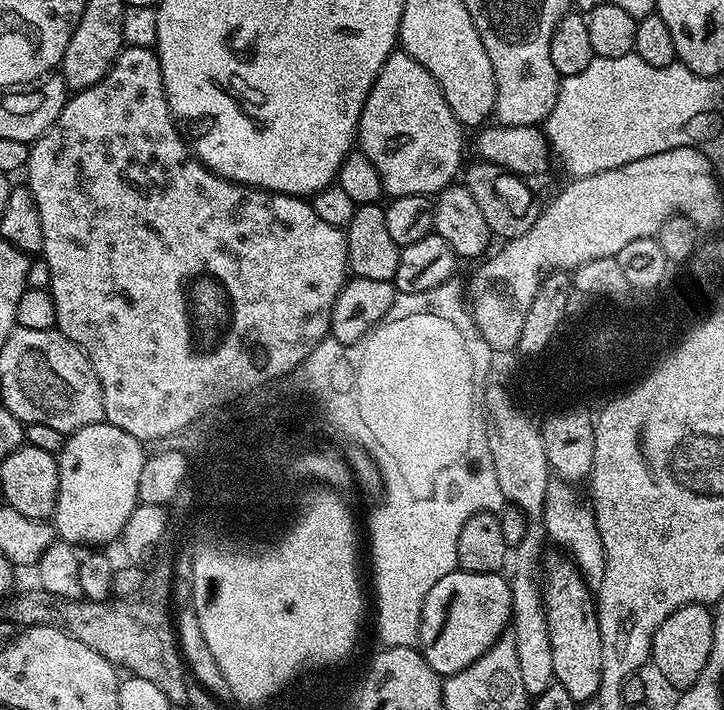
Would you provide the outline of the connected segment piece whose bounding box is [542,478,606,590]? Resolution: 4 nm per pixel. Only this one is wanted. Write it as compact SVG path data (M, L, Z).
M559 478L549 479L544 503L542 527L547 539L552 540L564 551L563 555L571 560L580 572L584 583L593 590L602 586L602 578L606 574L606 554L602 546L602 534L596 529L596 514L584 508L572 497L572 492L567 483Z

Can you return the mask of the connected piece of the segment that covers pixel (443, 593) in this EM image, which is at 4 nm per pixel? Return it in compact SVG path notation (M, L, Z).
M459 570L446 574L446 578L438 578L434 586L430 586L430 594L424 596L424 605L420 615L419 651L424 653L426 662L442 678L458 674L458 670L466 670L470 662L478 662L494 642L505 635L512 619L512 585L503 580L500 572L490 574L474 574Z

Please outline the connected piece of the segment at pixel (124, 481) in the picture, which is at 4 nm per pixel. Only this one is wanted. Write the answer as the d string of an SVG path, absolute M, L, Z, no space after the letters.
M107 422L79 428L65 440L68 441L65 442L64 449L58 452L60 481L56 508L50 519L56 529L57 537L77 546L83 544L104 546L100 544L108 544L111 540L112 543L119 541L120 534L139 501L138 480L146 459L145 445L130 434L126 434L126 430Z

